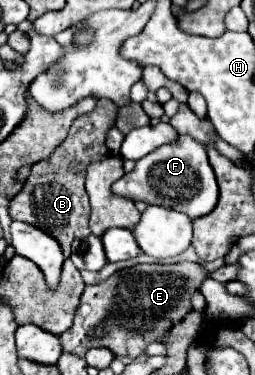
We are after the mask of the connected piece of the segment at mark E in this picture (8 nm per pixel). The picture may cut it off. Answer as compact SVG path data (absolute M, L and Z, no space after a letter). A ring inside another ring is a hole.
M200 263L134 265L110 275L104 283L86 285L74 325L60 335L62 351L84 357L92 347L106 347L116 357L138 357L154 341L162 341L172 325L178 325L192 311L192 295L200 291L210 273Z

